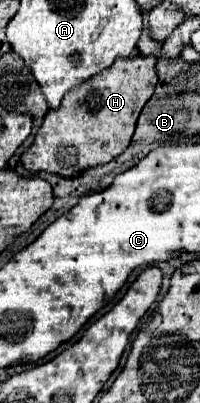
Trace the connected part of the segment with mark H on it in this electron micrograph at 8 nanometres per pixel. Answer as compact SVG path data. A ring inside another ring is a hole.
M122 57L96 73L84 85L70 89L58 109L50 109L30 149L22 153L26 171L48 171L60 177L76 177L86 169L100 167L118 157L130 143L136 119L154 93L156 57Z

